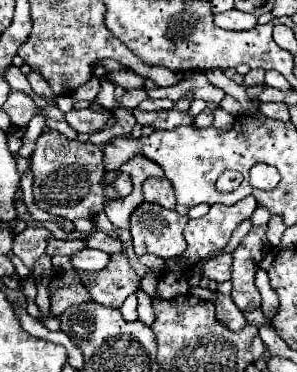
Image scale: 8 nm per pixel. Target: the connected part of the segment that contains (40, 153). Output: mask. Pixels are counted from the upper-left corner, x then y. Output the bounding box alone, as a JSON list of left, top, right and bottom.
[31,132,133,220]

